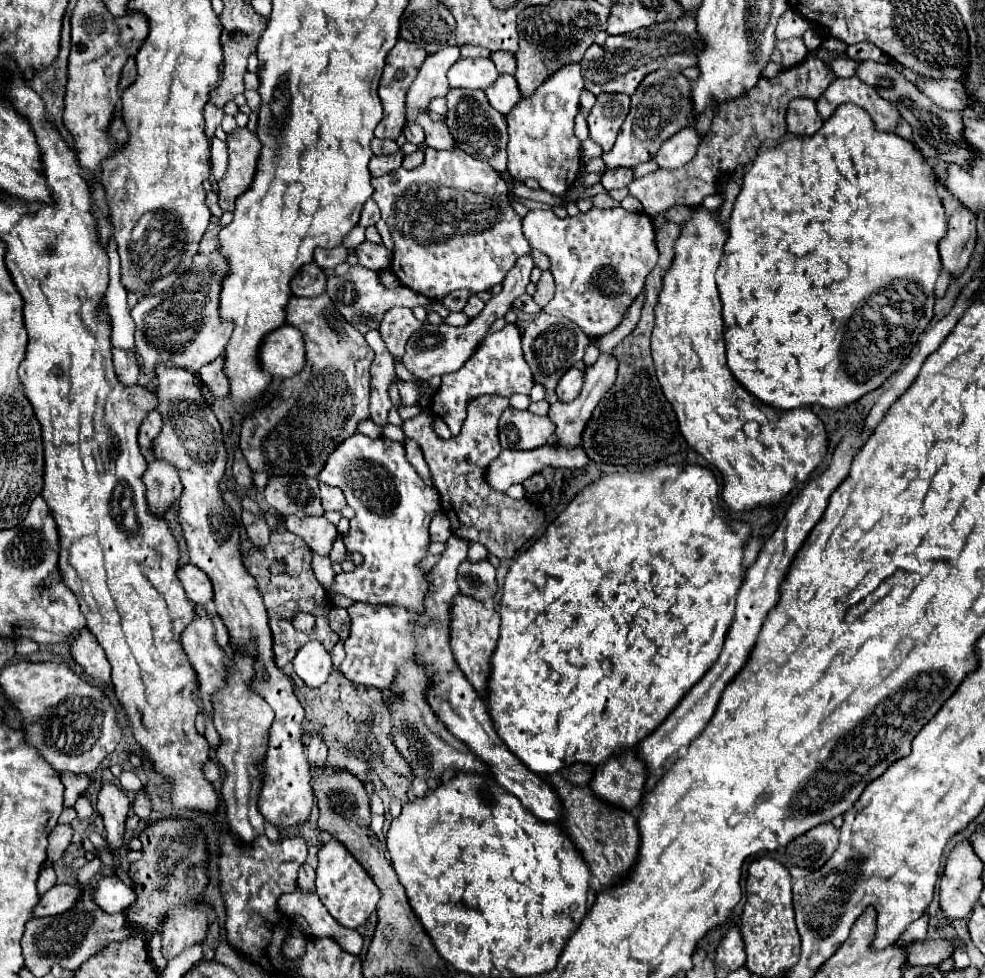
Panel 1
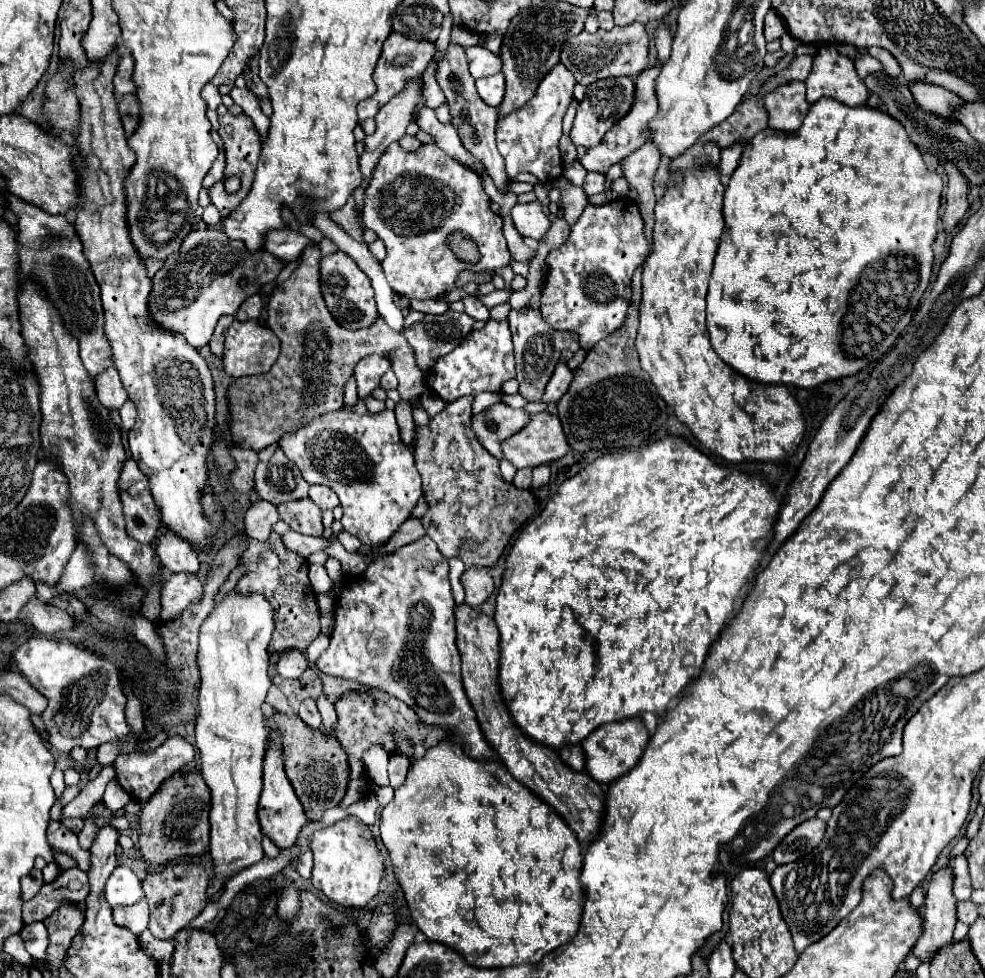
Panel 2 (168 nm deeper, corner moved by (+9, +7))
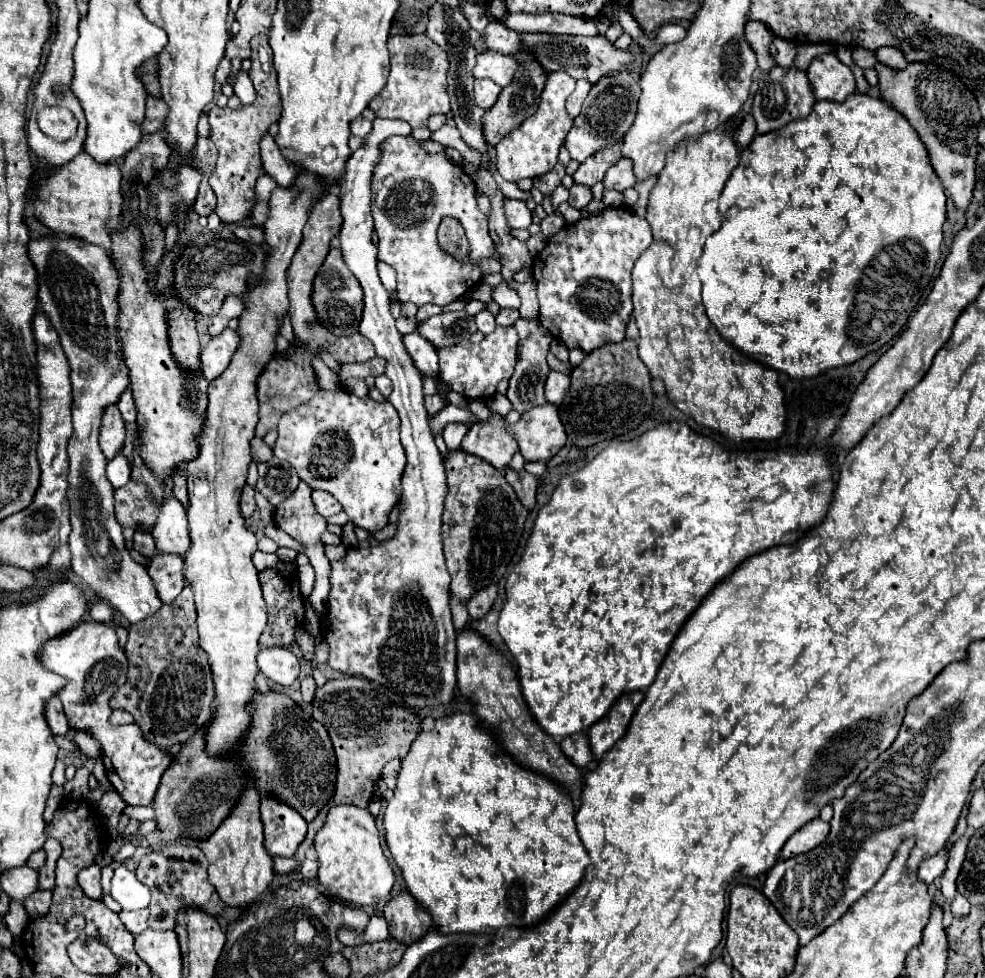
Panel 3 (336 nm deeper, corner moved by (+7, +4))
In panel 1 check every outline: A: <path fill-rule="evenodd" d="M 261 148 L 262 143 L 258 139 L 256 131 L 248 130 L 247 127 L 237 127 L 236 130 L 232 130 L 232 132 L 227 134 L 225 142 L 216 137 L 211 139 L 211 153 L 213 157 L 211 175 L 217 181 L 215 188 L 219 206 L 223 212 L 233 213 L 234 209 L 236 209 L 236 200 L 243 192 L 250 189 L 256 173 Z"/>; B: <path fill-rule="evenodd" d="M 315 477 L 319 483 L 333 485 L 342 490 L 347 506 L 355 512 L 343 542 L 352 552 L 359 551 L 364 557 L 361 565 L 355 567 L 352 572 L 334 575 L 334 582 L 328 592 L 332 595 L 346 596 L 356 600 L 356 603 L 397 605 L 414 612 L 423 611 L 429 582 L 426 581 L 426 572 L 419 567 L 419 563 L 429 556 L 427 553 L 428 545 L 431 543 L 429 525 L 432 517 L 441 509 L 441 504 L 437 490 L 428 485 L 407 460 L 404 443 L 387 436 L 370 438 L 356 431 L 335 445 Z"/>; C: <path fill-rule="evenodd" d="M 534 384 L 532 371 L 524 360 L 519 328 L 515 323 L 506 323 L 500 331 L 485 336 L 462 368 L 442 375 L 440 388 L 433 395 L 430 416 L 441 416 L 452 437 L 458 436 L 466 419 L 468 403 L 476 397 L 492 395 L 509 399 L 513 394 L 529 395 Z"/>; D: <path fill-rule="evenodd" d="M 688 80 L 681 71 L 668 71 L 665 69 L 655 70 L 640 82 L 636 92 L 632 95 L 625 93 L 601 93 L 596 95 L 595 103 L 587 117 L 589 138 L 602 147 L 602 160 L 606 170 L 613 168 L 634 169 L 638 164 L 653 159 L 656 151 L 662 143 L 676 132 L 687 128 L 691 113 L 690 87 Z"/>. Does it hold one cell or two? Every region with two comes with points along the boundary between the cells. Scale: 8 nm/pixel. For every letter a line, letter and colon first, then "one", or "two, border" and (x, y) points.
A: two, border (225, 141), (228, 153), (228, 166), (224, 175), (217, 181)
B: one
C: one
D: two, border (631, 95), (630, 105), (613, 145), (608, 151), (603, 152)

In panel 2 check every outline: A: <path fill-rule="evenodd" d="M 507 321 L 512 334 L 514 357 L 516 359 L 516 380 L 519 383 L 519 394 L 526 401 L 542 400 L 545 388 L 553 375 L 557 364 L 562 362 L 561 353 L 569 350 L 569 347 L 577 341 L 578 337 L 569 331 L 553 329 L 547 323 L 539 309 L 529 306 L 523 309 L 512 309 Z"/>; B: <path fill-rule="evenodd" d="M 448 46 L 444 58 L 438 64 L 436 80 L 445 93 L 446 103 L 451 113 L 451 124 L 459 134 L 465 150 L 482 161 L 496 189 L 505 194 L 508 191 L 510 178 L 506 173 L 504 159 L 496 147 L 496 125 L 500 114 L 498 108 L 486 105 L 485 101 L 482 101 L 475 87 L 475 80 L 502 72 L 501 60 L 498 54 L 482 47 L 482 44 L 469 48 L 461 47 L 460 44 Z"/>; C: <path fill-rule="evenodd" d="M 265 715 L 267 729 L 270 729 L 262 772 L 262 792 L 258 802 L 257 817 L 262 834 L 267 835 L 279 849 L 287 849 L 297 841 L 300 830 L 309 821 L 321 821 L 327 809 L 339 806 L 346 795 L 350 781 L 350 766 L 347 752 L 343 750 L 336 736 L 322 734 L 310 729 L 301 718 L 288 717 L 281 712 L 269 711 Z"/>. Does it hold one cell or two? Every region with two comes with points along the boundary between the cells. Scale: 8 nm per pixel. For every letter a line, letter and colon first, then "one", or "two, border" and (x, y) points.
A: one
B: two, border (465, 48), (464, 53), (468, 72), (475, 79)
C: two, border (270, 730), (275, 728), (281, 734), (285, 774), (302, 804), (308, 820)

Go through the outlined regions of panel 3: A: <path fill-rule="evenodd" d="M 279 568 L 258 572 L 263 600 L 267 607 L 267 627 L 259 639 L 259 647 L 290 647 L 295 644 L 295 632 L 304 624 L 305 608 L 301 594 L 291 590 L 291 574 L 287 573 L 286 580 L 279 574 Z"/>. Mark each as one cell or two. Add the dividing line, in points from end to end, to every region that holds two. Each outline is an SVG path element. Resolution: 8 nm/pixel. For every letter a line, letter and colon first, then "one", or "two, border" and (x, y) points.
A: one

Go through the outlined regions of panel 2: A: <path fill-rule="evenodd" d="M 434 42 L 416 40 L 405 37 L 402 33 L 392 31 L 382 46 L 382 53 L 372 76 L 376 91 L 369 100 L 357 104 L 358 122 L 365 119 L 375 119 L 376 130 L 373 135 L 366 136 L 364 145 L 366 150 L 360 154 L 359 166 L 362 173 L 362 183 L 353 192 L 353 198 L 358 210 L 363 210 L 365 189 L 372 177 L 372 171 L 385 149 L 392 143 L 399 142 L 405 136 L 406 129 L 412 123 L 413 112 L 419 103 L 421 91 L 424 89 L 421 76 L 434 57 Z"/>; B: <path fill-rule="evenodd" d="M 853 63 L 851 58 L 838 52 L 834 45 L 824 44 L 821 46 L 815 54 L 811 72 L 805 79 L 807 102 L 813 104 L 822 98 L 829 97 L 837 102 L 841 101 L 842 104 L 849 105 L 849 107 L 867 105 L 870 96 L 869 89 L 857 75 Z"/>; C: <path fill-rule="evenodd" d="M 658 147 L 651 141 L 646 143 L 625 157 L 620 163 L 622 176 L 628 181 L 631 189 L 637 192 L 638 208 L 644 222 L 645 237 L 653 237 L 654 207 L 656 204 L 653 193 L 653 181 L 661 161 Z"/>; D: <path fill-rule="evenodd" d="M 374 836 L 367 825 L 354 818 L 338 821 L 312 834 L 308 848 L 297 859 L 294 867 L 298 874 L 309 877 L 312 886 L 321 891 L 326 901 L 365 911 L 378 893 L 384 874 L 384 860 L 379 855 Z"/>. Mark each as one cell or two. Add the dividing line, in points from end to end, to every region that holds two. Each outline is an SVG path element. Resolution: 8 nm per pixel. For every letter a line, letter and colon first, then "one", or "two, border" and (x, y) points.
A: two, border (420, 77), (414, 76), (409, 78), (403, 88), (376, 113), (374, 118)
B: one
C: one
D: two, border (309, 848), (312, 856), (311, 874), (309, 877)

